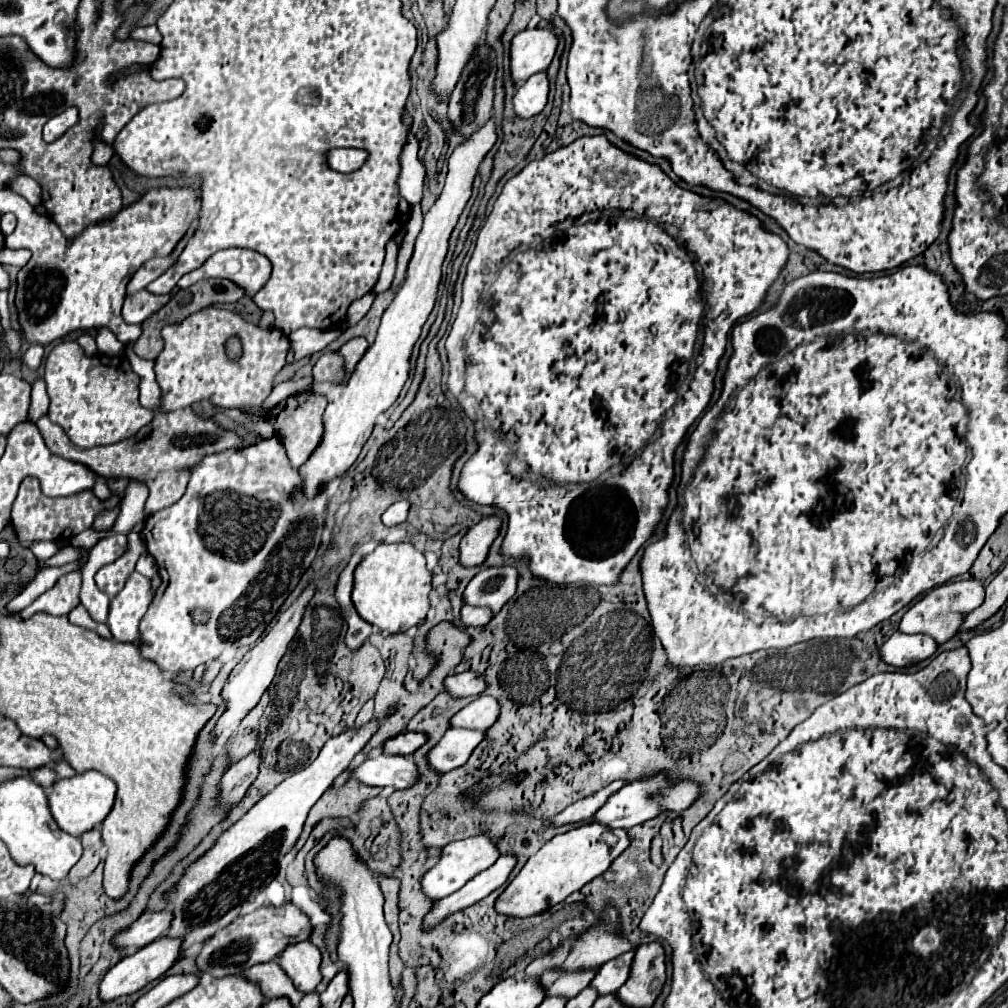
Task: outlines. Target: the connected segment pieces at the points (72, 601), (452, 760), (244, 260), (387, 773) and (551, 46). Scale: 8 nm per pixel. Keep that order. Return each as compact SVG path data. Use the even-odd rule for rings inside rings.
M72 571L68 575L62 575L52 589L48 589L44 595L40 595L32 605L28 605L24 611L20 611L20 619L28 619L36 613L50 613L50 615L68 615L74 605L80 603L80 571Z
M452 727L446 731L442 741L428 753L428 761L434 771L440 771L440 773L452 771L456 767L466 765L472 751L484 739L486 739L486 731Z
M224 249L214 253L202 267L196 271L186 273L180 281L178 287L186 289L194 285L200 279L210 279L210 277L220 277L220 279L230 279L234 281L246 297L254 297L262 285L268 281L272 271L270 261L250 249Z
M382 753L378 757L366 759L360 767L356 767L354 777L366 785L408 789L418 781L418 769L410 757Z
M526 29L512 39L510 69L516 85L538 71L546 71L558 47L558 37L548 29Z

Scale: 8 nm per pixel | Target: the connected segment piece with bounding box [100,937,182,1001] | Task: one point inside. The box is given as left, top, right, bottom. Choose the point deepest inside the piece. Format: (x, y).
(151, 962)

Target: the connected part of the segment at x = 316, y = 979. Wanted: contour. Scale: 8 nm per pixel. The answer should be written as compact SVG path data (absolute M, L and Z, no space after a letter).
M310 941L288 945L286 951L280 955L280 967L302 993L314 993L318 983L322 981L320 961L322 953Z

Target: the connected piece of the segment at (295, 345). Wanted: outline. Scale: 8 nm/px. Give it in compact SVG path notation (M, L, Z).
M301 328L292 332L288 335L288 339L291 344L291 349L295 352L295 361L322 351L340 336L340 332L342 333L342 330L337 328L326 331L313 328Z

